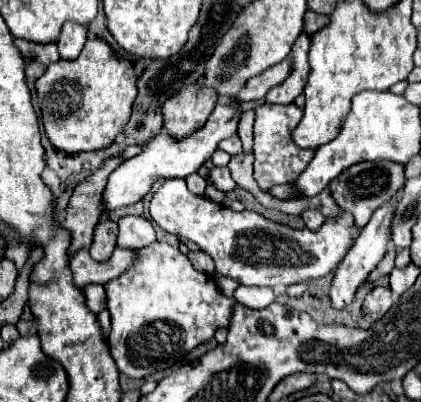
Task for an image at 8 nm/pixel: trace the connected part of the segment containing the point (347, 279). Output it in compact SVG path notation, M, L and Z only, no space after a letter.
M394 200L388 202L388 206L380 206L380 210L376 210L376 214L372 214L370 222L360 230L358 238L354 240L354 244L346 252L344 260L338 264L338 270L334 272L334 280L332 280L332 286L330 286L332 308L336 308L336 310L346 308L354 300L354 292L358 290L358 286L368 278L368 274L376 268L376 264L386 254L386 250L390 246L390 242L388 242L388 222L392 222L392 206L394 206Z

